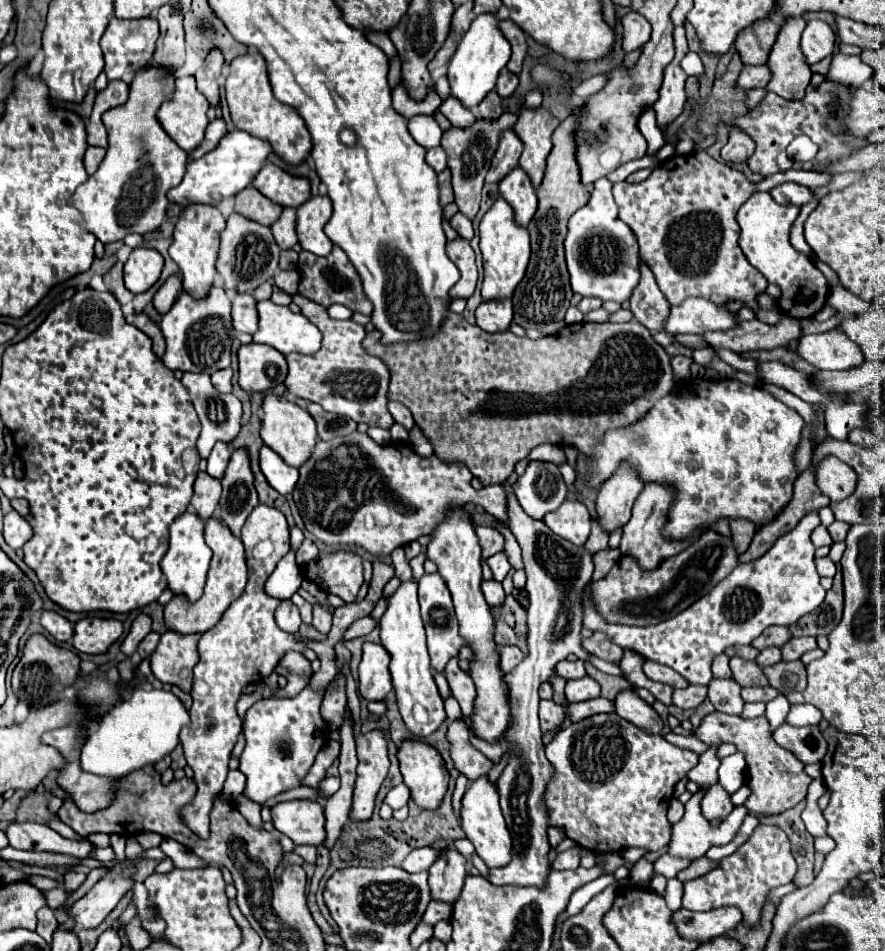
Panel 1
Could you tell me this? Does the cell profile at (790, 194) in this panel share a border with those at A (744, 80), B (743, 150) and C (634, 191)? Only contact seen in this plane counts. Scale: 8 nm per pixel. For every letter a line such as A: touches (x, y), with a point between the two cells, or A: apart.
A: apart
B: apart
C: touches (790, 182)

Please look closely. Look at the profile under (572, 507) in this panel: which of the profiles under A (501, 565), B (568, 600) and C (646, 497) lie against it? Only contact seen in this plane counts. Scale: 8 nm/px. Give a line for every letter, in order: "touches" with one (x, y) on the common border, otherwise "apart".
A: apart
B: touches (561, 536)
C: apart

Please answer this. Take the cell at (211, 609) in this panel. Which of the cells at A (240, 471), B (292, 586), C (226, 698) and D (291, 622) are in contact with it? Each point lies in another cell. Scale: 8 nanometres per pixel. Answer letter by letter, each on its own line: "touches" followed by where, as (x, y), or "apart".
A: touches (226, 526)
B: apart
C: touches (243, 590)
D: apart

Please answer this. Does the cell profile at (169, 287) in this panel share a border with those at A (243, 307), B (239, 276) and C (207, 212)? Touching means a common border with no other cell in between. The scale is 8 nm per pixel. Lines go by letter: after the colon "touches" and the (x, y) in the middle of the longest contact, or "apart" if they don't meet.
A: apart
B: apart
C: touches (182, 280)

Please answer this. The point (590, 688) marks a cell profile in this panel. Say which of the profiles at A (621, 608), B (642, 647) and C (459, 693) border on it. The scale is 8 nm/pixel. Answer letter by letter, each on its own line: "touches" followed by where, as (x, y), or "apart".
A: apart
B: apart
C: apart

